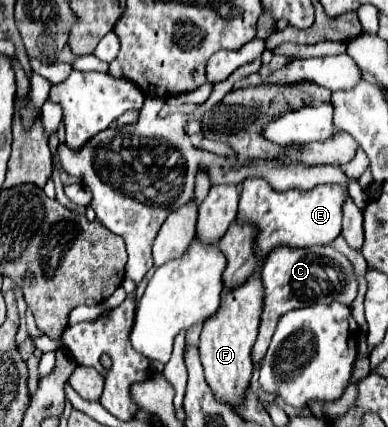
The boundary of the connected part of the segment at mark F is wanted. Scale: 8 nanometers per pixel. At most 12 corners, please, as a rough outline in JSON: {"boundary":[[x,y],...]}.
{"boundary":[[261,275],[221,293],[199,351],[215,397],[239,405],[253,371]]}

